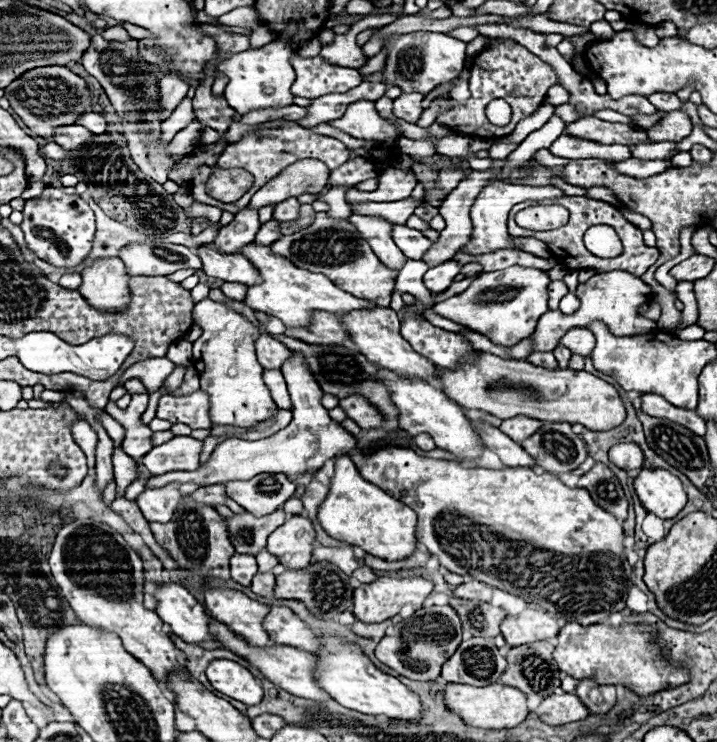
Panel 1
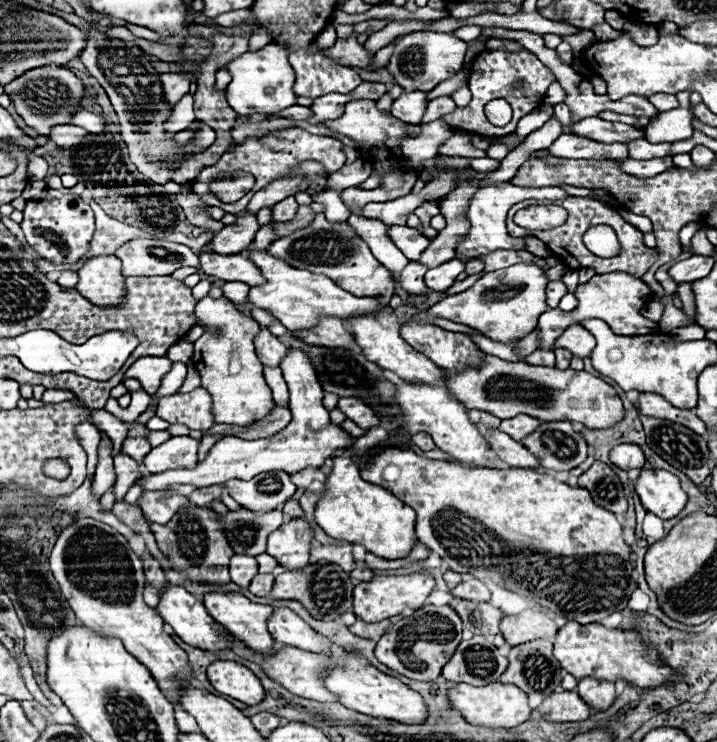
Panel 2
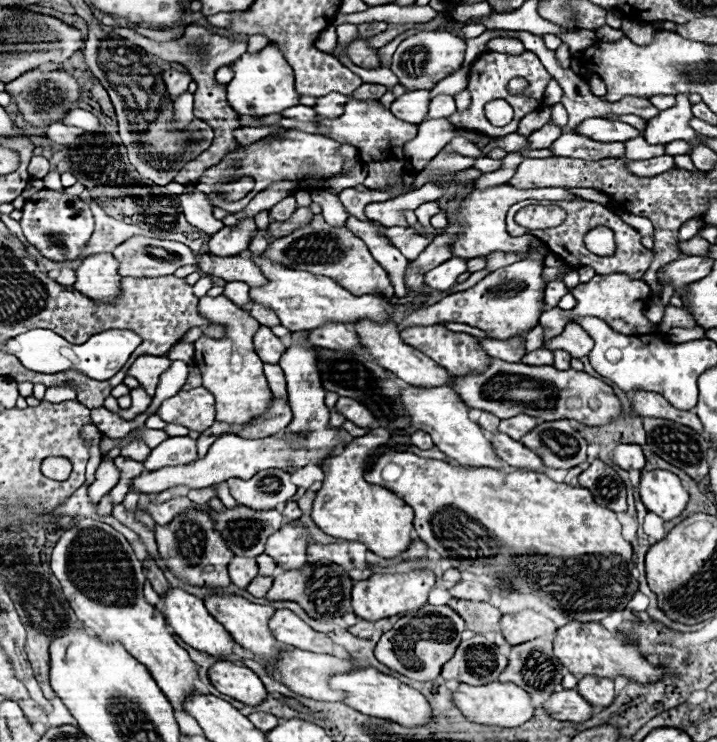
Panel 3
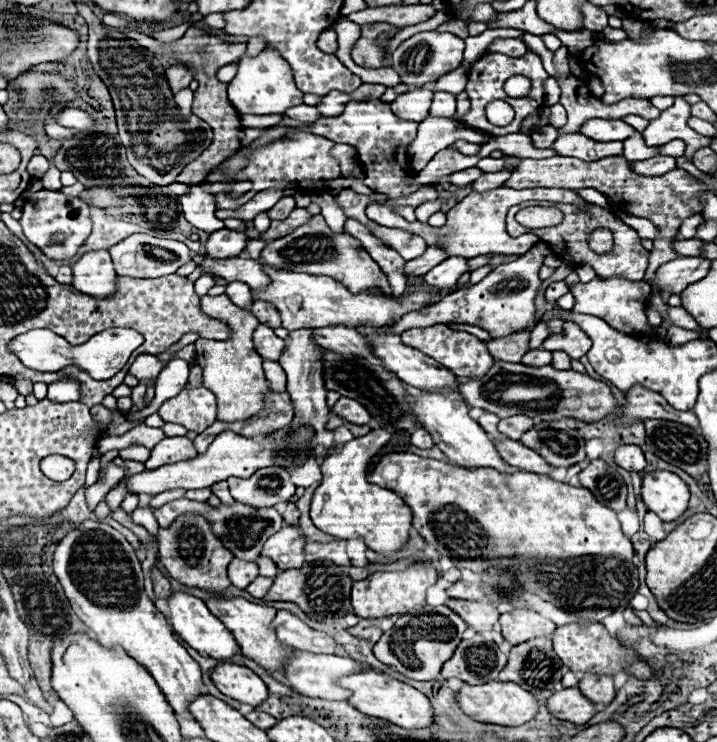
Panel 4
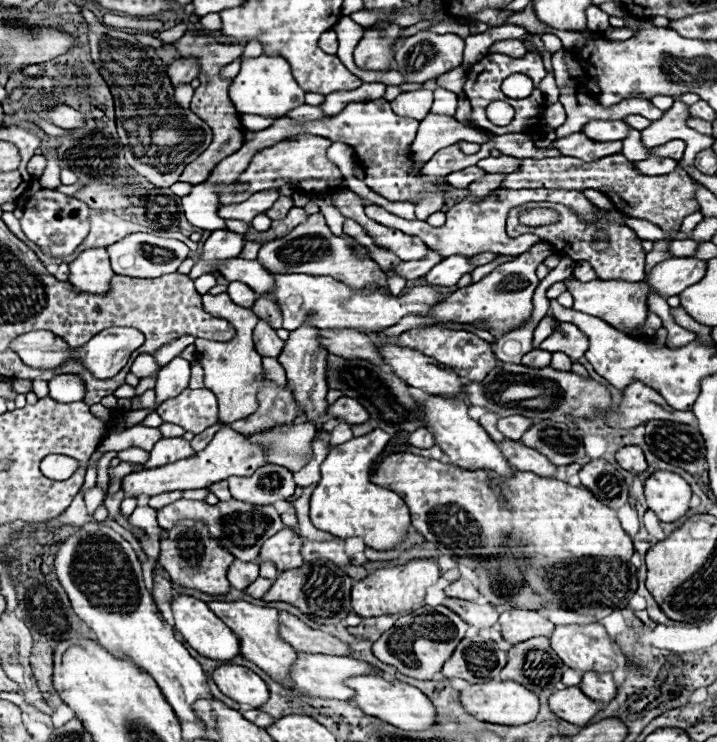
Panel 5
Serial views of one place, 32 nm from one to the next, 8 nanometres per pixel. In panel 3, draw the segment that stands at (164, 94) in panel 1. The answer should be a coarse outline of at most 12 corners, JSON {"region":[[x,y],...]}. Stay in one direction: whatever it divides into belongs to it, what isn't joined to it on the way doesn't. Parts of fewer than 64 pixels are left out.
{"region":[[170,68],[164,76],[174,100],[192,82],[184,68]]}

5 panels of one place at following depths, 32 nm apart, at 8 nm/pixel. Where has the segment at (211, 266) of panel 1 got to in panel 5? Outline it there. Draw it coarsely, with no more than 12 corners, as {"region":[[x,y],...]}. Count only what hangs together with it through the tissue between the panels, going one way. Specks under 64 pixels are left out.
{"region":[[256,260],[218,264],[226,280],[248,284],[258,296],[274,288],[274,276]]}

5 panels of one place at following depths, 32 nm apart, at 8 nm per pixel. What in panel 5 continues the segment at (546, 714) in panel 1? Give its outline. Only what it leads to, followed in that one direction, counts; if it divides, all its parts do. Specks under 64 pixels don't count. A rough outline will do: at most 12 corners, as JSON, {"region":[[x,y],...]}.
{"region":[[578,686],[556,690],[550,710],[586,726],[604,706]]}

